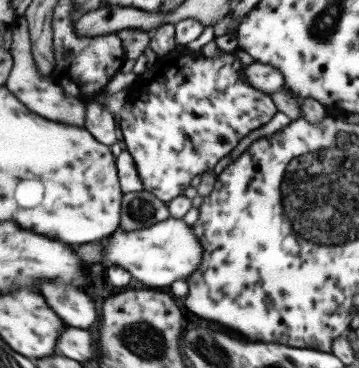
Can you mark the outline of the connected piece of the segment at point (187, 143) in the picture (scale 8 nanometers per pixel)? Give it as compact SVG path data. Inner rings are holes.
M174 48L165 56L154 56L153 66L145 68L136 75L136 79L129 85L128 94L126 94L126 98L124 98L122 110L118 112L116 120L118 120L118 127L122 133L122 142L124 142L126 151L128 151L128 154L130 154L134 161L136 172L140 177L140 182L146 193L154 196L164 204L173 200L176 196L185 194L190 188L189 182L193 176L201 175L206 170L212 170L214 164L218 162L220 158L229 154L241 138L244 138L253 130L260 129L260 127L265 125L274 116L277 110L270 99L270 95L248 85L248 83L244 81L244 76L242 76L242 68L246 68L246 66L239 62L233 52L220 51L218 57L206 58L198 55L198 52L190 52L189 49L187 52L181 52L180 49L176 50L176 48Z

